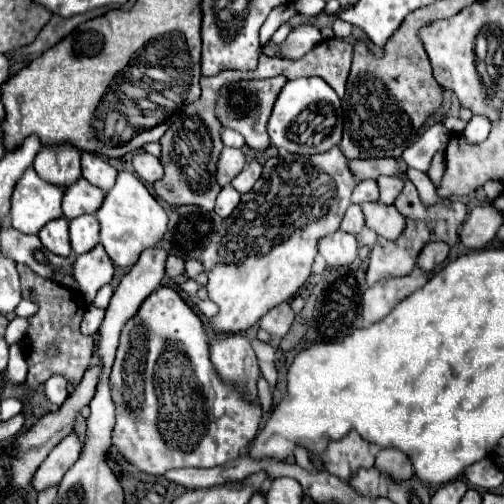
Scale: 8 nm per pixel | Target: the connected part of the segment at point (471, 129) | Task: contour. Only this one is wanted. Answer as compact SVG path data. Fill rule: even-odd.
M472 116L466 130L462 132L470 142L482 142L490 132L490 120L486 116Z

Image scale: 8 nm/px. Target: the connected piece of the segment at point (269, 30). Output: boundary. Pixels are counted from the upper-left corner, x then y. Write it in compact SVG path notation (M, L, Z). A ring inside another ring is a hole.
M288 4L288 6L278 6L274 12L270 12L268 14L268 18L266 18L266 22L262 24L262 28L260 28L260 44L264 46L268 40L270 40L270 36L284 24L284 22L288 22L290 18L294 18L298 12L296 12L296 8L292 6L292 4Z

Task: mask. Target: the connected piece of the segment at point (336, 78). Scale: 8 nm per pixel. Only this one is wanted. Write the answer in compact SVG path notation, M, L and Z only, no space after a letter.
M330 38L330 40L322 40L300 60L290 60L290 58L280 60L280 58L268 58L266 54L262 54L258 60L258 68L252 72L252 78L271 78L282 74L288 80L294 80L302 76L318 76L326 80L332 86L332 90L342 98L346 92L346 78L348 78L350 62L352 62L352 44L338 40L338 38Z

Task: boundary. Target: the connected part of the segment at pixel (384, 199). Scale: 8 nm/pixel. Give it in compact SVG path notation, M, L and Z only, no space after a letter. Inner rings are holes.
M380 176L378 178L378 188L380 188L380 202L382 204L392 204L394 198L402 192L402 178L398 176Z

